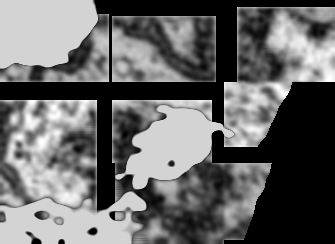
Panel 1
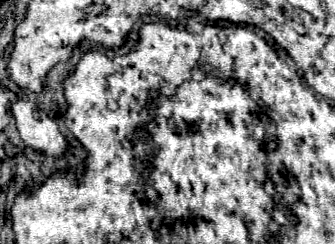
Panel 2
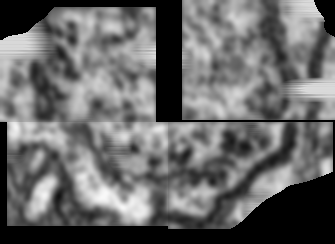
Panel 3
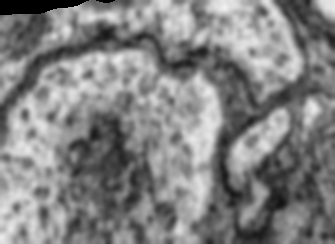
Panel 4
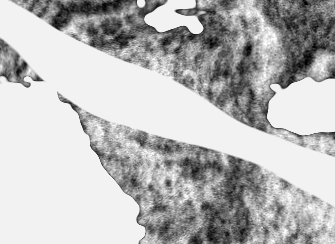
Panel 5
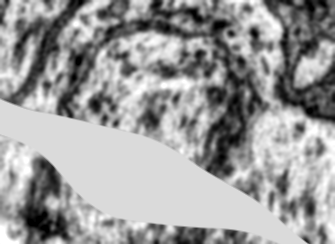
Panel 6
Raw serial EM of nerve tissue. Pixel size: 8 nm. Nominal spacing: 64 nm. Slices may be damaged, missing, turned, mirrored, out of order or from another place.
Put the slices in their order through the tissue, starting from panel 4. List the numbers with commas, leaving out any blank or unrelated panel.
4, 1, 2, 6, 5, 3

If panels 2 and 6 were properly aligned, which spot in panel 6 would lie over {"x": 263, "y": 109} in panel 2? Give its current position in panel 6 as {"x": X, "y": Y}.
{"x": 81, "y": 89}

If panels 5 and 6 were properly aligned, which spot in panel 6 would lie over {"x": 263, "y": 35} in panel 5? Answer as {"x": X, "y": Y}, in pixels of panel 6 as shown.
{"x": 268, "y": 23}

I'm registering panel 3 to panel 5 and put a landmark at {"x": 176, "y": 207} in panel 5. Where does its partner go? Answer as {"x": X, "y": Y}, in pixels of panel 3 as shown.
{"x": 103, "y": 65}

